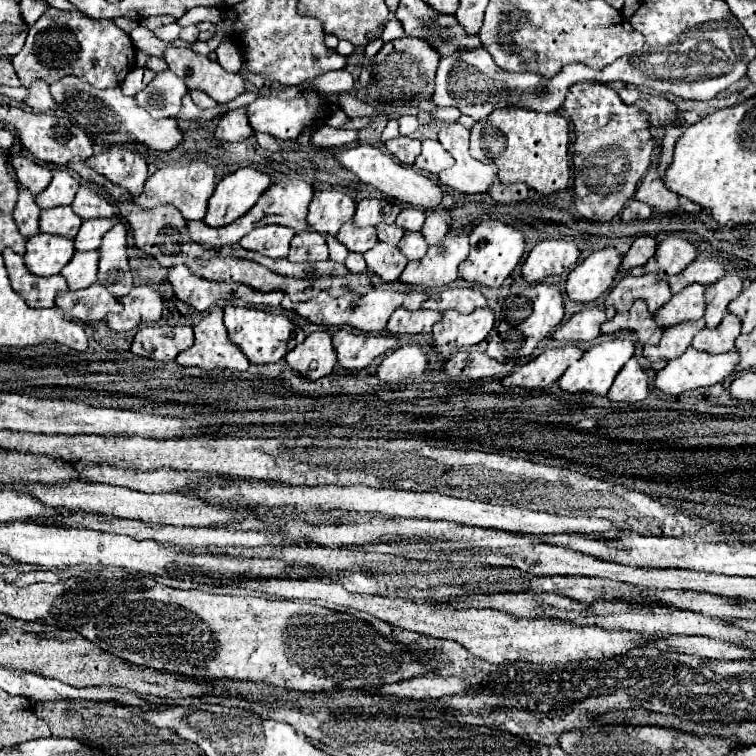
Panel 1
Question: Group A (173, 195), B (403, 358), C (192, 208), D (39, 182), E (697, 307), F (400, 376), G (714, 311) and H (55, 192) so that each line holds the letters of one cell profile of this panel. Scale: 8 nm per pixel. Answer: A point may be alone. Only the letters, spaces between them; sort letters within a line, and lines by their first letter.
A C
B F
D
E
G
H

